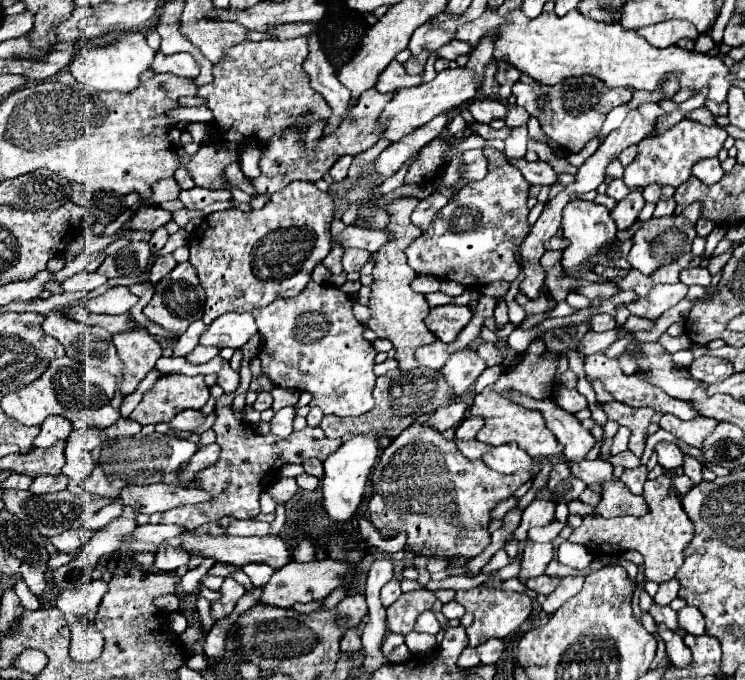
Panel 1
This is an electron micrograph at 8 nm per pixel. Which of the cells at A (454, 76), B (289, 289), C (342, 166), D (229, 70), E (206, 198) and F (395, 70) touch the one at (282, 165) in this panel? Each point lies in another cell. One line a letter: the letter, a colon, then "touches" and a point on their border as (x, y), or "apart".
A: touches (380, 112)
B: touches (291, 182)
C: touches (339, 158)
D: touches (298, 137)
E: apart
F: touches (383, 92)

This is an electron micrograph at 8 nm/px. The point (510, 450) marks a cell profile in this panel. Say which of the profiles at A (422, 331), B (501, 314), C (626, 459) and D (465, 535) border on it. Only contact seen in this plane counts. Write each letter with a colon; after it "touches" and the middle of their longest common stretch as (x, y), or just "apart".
A: apart
B: apart
C: apart
D: touches (504, 473)

